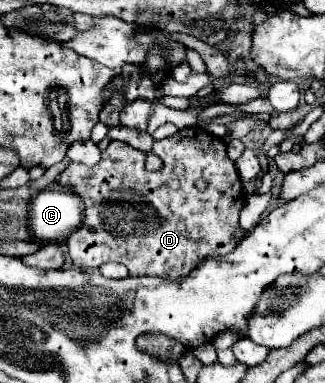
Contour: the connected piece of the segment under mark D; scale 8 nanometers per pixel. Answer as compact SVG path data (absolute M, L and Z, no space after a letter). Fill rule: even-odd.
M185 128L175 136L157 140L153 152L163 160L161 170L145 170L145 152L133 146L113 140L103 152L95 166L85 166L71 162L59 178L61 186L71 188L83 200L83 222L67 238L67 248L71 262L81 268L99 268L105 262L121 262L129 268L131 276L161 276L161 278L183 278L189 276L193 268L205 258L215 258L229 254L237 240L233 240L235 228L239 228L239 210L243 208L247 196L243 192L237 168L227 156L227 144L223 138L207 134L203 128ZM205 178L209 188L199 192L195 182Z

